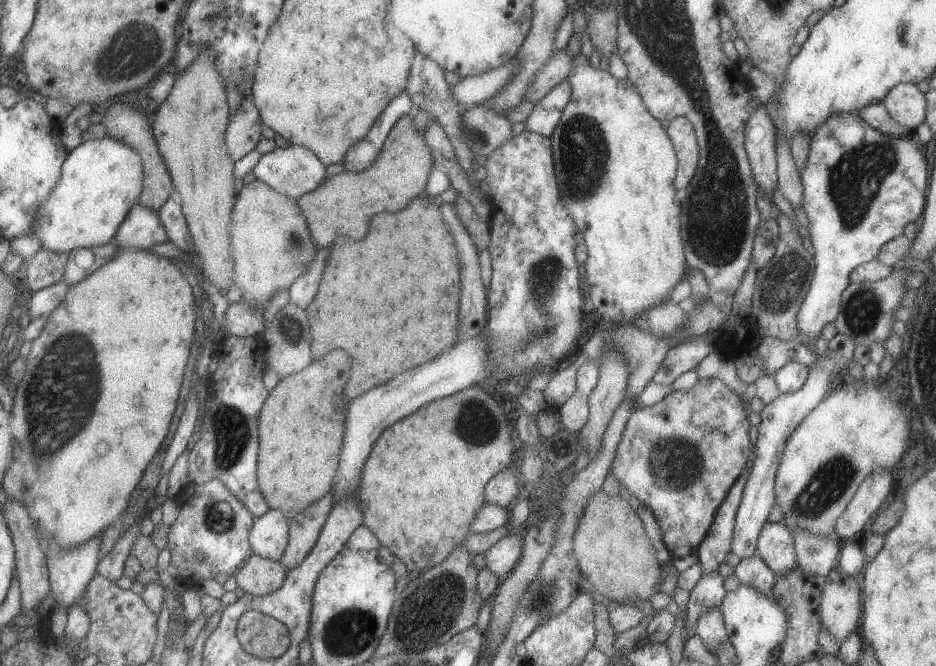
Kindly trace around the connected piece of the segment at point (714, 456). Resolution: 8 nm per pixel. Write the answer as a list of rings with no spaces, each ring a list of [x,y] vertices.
[[[717,377],[698,378],[690,388],[672,389],[651,406],[632,408],[611,461],[611,474],[639,500],[639,506],[652,512],[671,557],[691,555],[703,540],[715,511],[747,464],[753,432],[753,418],[746,417],[739,394]]]

